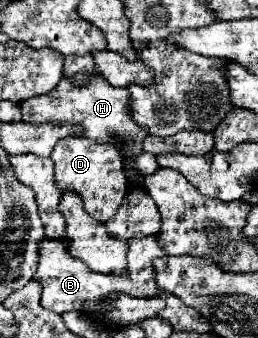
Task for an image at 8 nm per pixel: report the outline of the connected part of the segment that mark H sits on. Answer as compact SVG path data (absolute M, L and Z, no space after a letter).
M74 75L72 79L62 79L56 89L48 95L40 95L36 99L26 99L20 103L22 109L22 121L42 125L42 123L80 123L84 127L84 137L94 141L110 141L114 139L118 151L128 157L132 153L142 151L142 141L148 135L144 129L140 129L128 111L128 89L112 87L102 75Z

